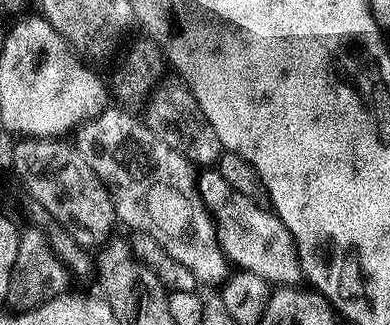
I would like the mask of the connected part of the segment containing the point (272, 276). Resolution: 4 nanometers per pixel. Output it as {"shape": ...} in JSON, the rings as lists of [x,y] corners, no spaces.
{"shape":[[[205,168],[200,171],[199,189],[204,197],[205,206],[215,221],[221,251],[230,263],[255,276],[263,276],[263,280],[267,280],[274,287],[297,286],[302,281],[297,246],[289,229],[277,219],[272,209],[264,205],[256,206],[250,195],[232,190],[217,168]]]}

